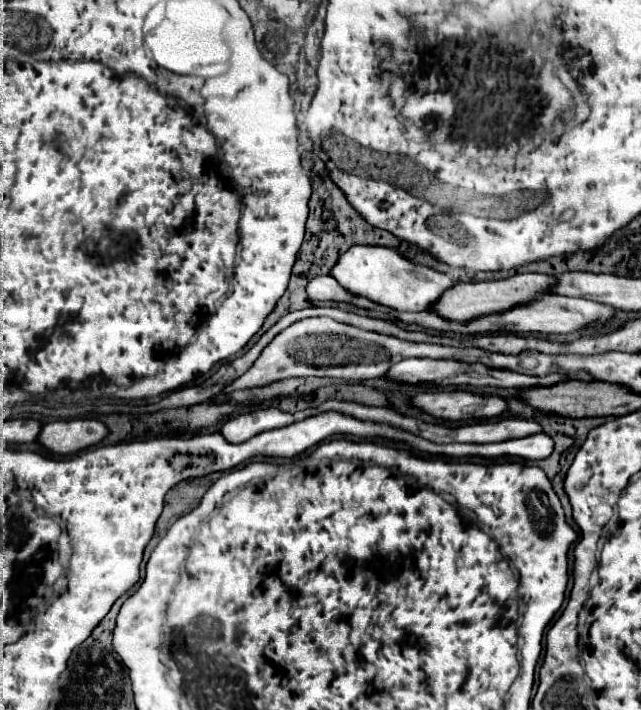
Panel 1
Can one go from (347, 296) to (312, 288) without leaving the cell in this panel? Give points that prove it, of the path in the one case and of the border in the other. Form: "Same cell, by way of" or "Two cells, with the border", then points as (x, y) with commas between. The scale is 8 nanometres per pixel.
Same cell, by way of (330, 290)

